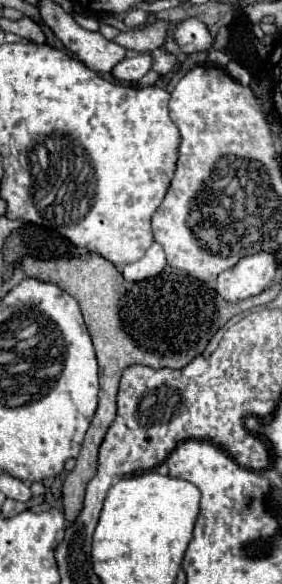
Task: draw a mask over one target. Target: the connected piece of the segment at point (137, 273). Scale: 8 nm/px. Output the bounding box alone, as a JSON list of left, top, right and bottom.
[123,242,165,282]

